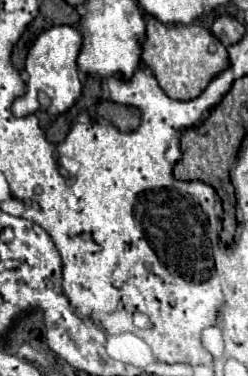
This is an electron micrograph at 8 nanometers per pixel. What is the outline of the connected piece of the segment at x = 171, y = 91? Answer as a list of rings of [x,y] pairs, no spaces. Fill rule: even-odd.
[[[149,16],[143,40],[141,60],[153,76],[157,78],[159,86],[169,98],[175,100],[189,100],[201,94],[201,90],[211,82],[215,74],[229,66],[225,46],[211,34],[211,30],[197,26],[197,24],[163,24],[157,18]]]

